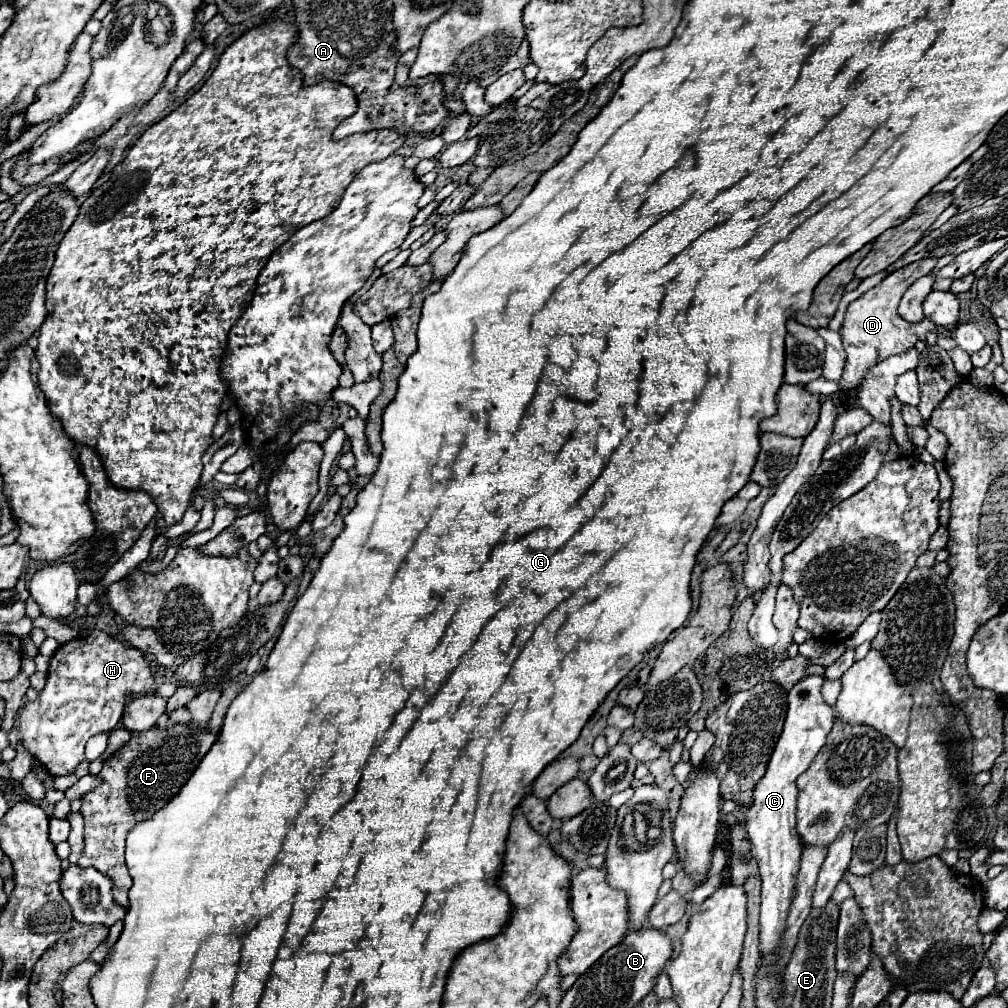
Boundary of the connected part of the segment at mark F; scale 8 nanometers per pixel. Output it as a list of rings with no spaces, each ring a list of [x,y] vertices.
[[[174,726],[168,732],[160,732],[160,730],[152,728],[148,732],[132,734],[130,742],[104,762],[104,768],[98,774],[102,778],[102,784],[82,798],[80,812],[84,816],[86,848],[78,860],[78,866],[92,866],[98,872],[102,872],[104,876],[108,876],[114,882],[114,890],[112,890],[114,900],[122,908],[128,908],[128,904],[130,904],[128,890],[132,886],[132,878],[130,878],[126,862],[124,862],[124,842],[126,842],[130,828],[134,828],[138,822],[154,816],[160,808],[164,808],[164,804],[168,804],[180,792],[180,788],[188,782],[188,778],[192,776],[192,772],[196,770],[196,766],[200,764],[200,760],[206,756],[206,752],[212,748],[212,744],[216,740],[216,736],[212,736],[210,732],[190,730],[190,728],[192,726]]]

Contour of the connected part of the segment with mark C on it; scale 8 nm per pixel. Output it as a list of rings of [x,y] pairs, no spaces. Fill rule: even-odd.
[[[806,676],[788,692],[788,712],[780,740],[772,752],[766,774],[754,790],[754,804],[746,812],[746,830],[752,842],[752,854],[758,858],[762,878],[762,908],[760,908],[760,950],[774,960],[778,940],[784,930],[784,922],[790,908],[790,896],[794,892],[794,876],[798,874],[798,862],[802,854],[802,840],[796,832],[796,778],[808,768],[820,748],[826,744],[826,736],[834,724],[834,710],[820,694],[824,678]]]

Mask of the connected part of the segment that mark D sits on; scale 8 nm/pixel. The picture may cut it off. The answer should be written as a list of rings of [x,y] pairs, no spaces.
[[[924,258],[920,262],[912,262],[910,266],[894,270],[878,286],[870,288],[858,300],[850,302],[850,306],[846,310],[846,316],[844,316],[842,330],[840,330],[842,342],[844,342],[844,350],[846,350],[846,366],[844,366],[842,378],[838,380],[838,384],[840,384],[838,404],[844,404],[844,408],[852,408],[854,406],[856,388],[862,382],[862,376],[866,376],[866,372],[870,372],[870,368],[874,364],[882,362],[884,358],[888,358],[892,354],[900,354],[900,352],[912,348],[918,340],[924,340],[928,332],[938,332],[938,326],[932,320],[924,318],[924,320],[912,324],[912,322],[906,322],[898,314],[898,304],[900,304],[900,298],[906,292],[906,288],[916,278],[930,274],[934,264],[936,264],[936,260]]]

